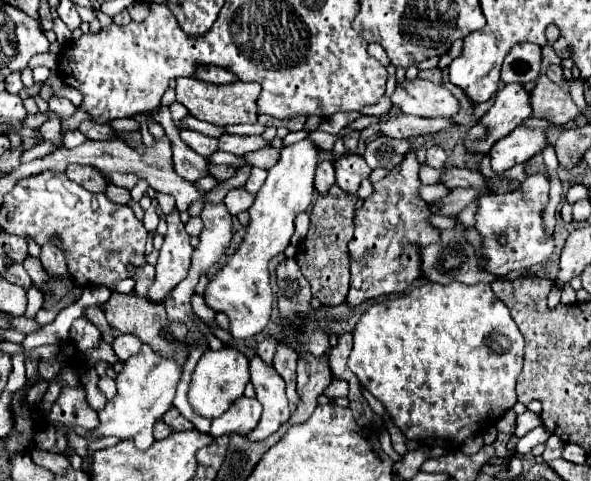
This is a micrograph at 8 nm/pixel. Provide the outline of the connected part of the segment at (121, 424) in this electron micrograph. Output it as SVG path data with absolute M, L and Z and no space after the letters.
M142 345L140 353L136 357L130 357L124 363L124 371L118 375L116 385L118 385L118 395L106 403L102 411L98 411L100 427L94 431L94 435L114 435L118 439L128 439L132 437L136 441L136 447L140 451L146 451L152 443L152 427L162 415L172 407L172 401L176 397L176 387L180 383L184 365L160 357L158 353L152 353L148 345Z

